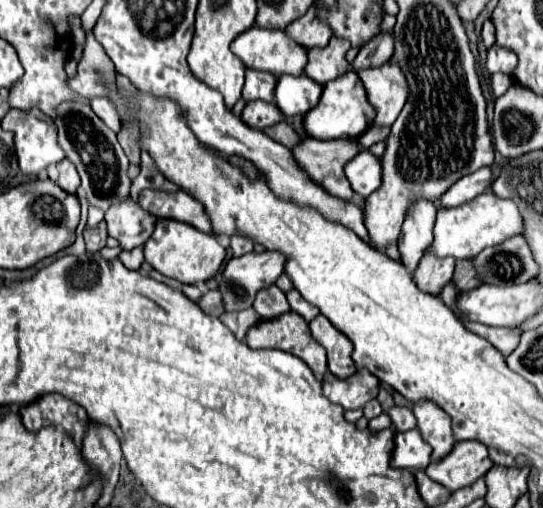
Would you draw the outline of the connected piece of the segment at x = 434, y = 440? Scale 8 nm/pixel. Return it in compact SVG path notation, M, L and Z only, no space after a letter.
M421 400L413 404L413 412L417 418L417 426L423 434L423 440L433 448L431 460L437 462L455 446L451 418L437 404L431 404L431 400Z

